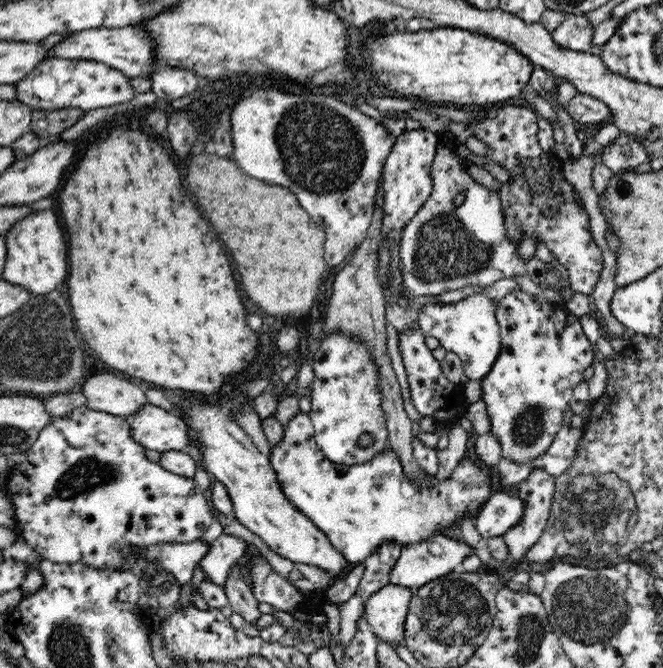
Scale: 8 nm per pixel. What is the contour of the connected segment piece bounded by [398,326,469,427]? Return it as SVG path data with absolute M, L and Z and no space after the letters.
M418 326L412 330L398 332L398 336L398 347L407 373L413 405L423 417L432 416L447 427L457 425L457 421L464 415L469 404L462 391L463 384L454 383L444 375L440 361L436 360L432 350L424 343L425 334Z

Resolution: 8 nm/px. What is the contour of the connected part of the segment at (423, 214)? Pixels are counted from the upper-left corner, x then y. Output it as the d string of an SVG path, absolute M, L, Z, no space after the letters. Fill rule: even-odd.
M438 135L436 156L434 156L431 176L434 182L429 200L422 206L417 216L402 230L400 261L402 261L402 281L410 296L437 296L442 292L456 290L468 285L490 286L502 278L526 276L526 262L520 257L517 246L508 241L504 224L504 214L500 197L494 191L474 181L466 171L466 161L456 155L458 142L452 136ZM465 194L464 203L456 207L454 198Z

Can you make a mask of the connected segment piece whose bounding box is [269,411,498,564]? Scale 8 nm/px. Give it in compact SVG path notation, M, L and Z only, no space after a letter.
M298 412L284 425L283 438L278 444L274 444L269 458L286 499L296 509L300 509L304 515L310 517L318 529L326 533L332 545L348 559L350 564L362 563L384 542L395 542L402 547L406 544L418 544L430 538L432 534L442 535L442 530L454 524L460 525L464 514L468 516L468 512L469 517L475 520L476 512L486 504L492 493L498 491L494 471L486 469L486 466L480 465L474 458L468 460L462 458L453 470L452 476L443 481L423 471L426 487L420 485L418 481L410 480L404 473L399 455L392 448L387 448L386 452L378 454L368 462L354 463L350 466L338 464L331 462L320 452L313 438L314 432L309 413Z

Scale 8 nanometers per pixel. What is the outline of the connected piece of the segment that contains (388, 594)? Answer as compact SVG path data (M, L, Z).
M388 584L370 596L365 606L365 617L377 640L384 640L390 646L400 646L404 643L404 624L412 595L410 588Z

